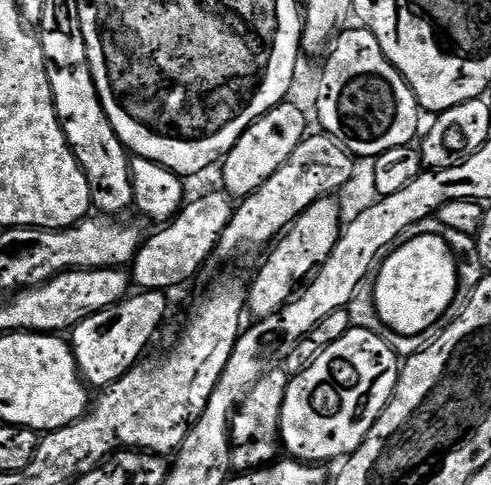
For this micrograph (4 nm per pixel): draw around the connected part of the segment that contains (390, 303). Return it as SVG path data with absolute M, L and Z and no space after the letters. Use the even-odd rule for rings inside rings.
M442 233L419 234L416 238L410 238L396 245L382 259L375 300L381 320L393 332L417 336L436 325L453 304L458 292L458 264L456 251Z

